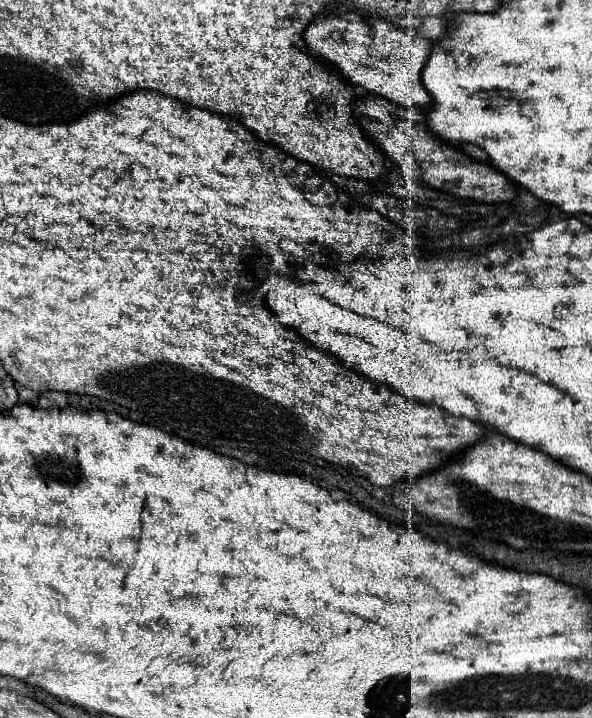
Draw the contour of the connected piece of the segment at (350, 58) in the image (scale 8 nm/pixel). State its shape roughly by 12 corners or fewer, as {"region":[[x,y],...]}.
{"region":[[358,13],[304,31],[314,57],[398,105],[426,109],[432,41]]}

